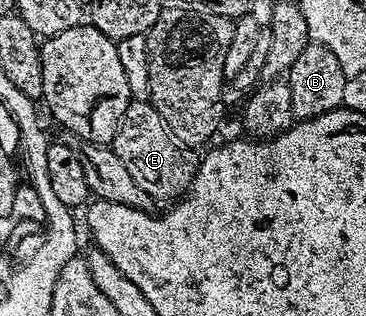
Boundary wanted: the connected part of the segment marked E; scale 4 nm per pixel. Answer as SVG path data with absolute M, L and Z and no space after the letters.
M130 101L125 121L111 143L112 150L121 158L127 171L131 172L135 183L145 188L155 199L180 199L193 185L197 174L199 158L195 156L196 151L185 146L183 140L171 132L167 120L163 120L159 111L153 109L152 101L137 101Z

